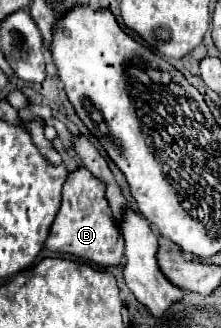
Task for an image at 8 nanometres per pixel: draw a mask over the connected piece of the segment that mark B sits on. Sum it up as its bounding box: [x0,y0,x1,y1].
[45,168,123,266]

